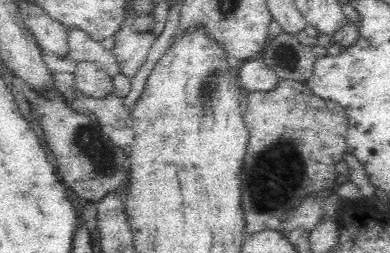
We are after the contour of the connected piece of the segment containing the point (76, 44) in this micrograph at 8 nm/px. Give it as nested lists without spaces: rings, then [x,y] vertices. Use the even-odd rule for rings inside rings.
[[[75,27],[68,29],[68,56],[76,62],[95,62],[111,78],[121,73],[116,57],[112,50],[103,47],[101,42],[95,41],[87,32]]]

